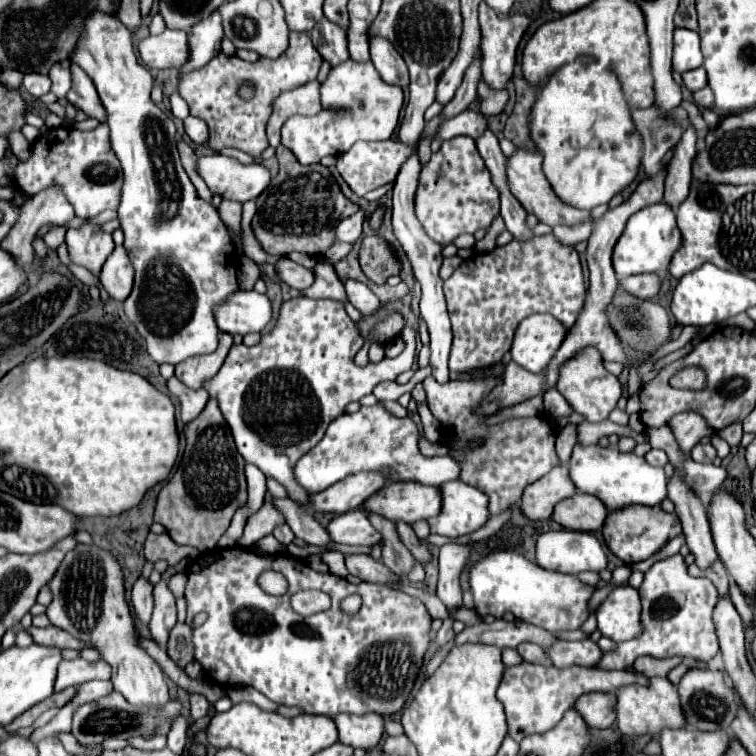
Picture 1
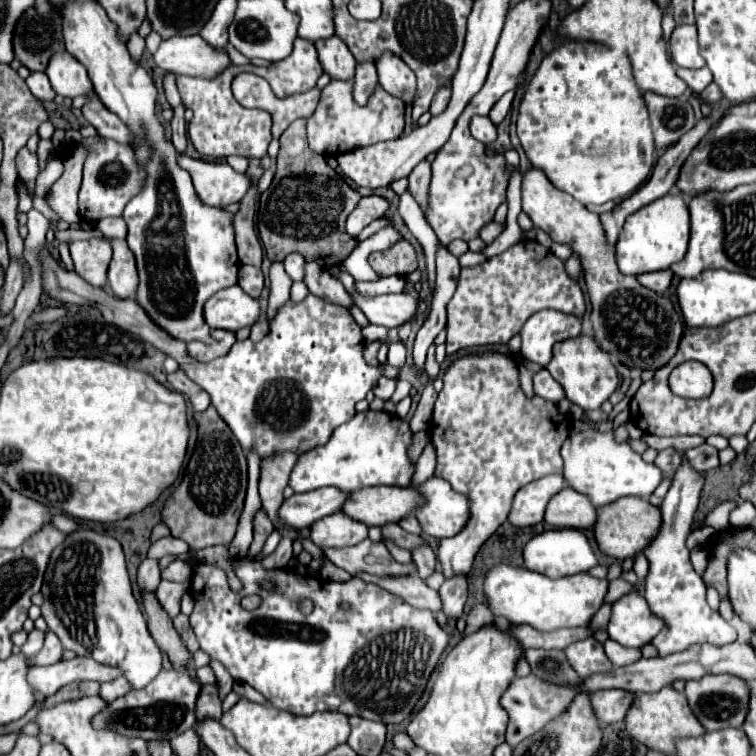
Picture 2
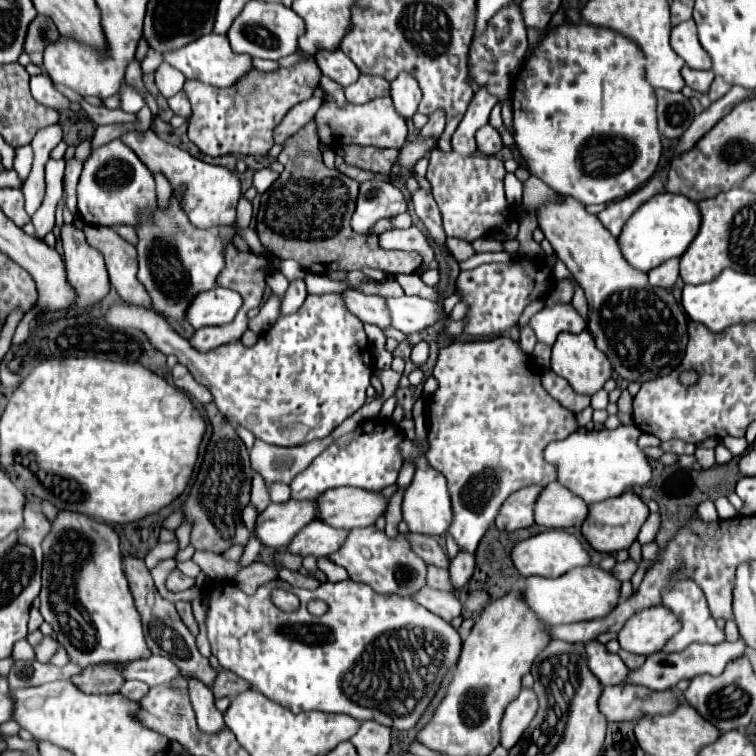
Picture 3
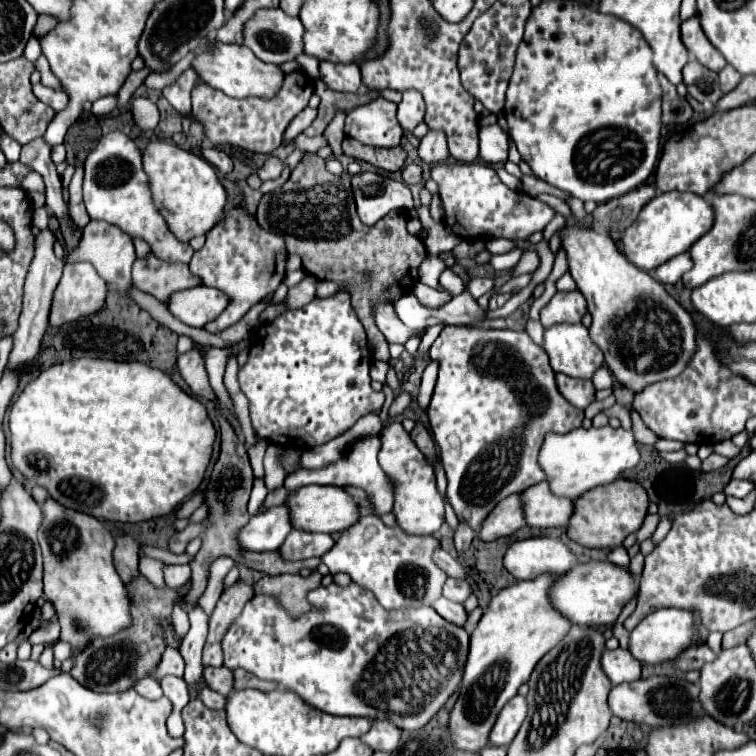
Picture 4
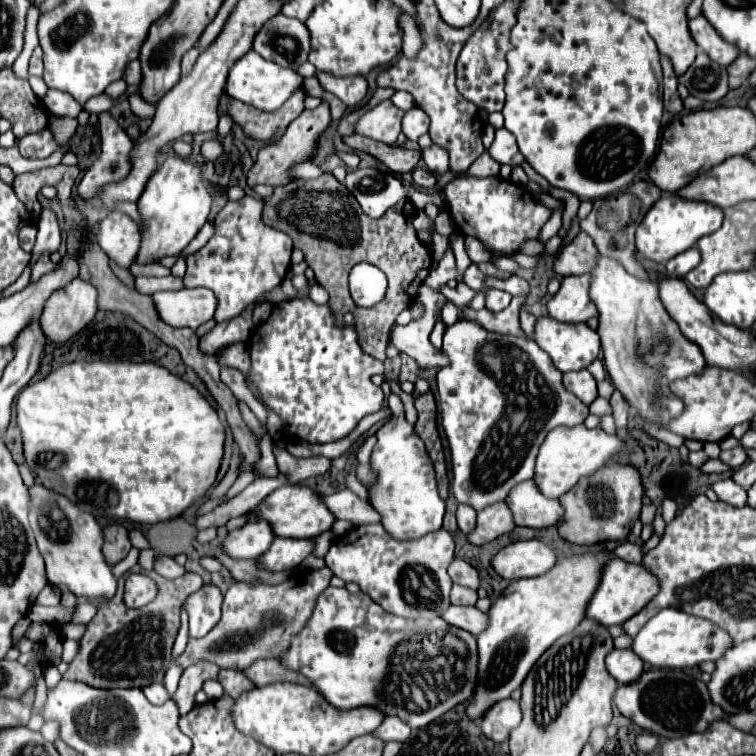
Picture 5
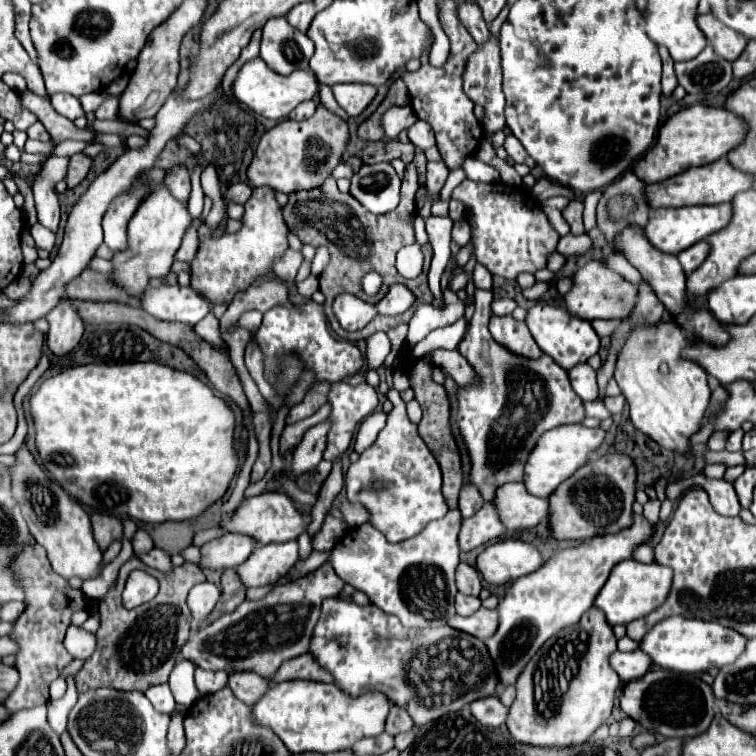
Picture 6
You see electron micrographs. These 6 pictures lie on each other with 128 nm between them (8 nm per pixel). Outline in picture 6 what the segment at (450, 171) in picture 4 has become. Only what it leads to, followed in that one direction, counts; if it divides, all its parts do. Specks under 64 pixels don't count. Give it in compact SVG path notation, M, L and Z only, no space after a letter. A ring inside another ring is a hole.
M464 180L452 194L466 204L472 212L472 240L476 246L476 258L484 264L494 276L502 276L506 280L516 280L518 274L546 268L548 256L556 250L560 234L550 224L544 210L534 204L530 196L516 188L508 188L502 184L482 184Z

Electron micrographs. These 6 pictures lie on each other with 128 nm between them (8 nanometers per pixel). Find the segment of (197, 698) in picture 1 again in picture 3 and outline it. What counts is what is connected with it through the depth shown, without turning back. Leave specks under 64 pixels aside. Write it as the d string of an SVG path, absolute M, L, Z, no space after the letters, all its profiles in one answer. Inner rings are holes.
M220 670L218 678L216 678L216 682L214 682L212 692L214 692L216 698L222 698L222 696L234 698L234 696L238 696L238 694L242 694L244 690L250 690L250 688L252 688L252 686L250 686L244 678L236 676L234 672Z

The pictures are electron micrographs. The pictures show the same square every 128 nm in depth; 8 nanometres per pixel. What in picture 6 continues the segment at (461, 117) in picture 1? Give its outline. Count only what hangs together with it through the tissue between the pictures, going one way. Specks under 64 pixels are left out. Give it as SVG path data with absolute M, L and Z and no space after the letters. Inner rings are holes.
M506 136L504 148L506 148L506 152L512 156L514 162L520 162L520 164L526 164L526 166L530 166L530 168L536 168L536 162L528 156L526 148L520 144L520 140L518 140L516 136Z

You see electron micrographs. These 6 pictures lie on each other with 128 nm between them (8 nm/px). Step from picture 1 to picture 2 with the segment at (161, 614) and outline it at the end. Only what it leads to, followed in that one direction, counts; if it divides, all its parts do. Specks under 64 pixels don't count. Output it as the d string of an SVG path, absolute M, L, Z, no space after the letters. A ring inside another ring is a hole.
M162 580L160 586L156 588L156 598L164 606L164 610L174 618L180 612L180 598L182 594L190 588L190 582L168 582Z

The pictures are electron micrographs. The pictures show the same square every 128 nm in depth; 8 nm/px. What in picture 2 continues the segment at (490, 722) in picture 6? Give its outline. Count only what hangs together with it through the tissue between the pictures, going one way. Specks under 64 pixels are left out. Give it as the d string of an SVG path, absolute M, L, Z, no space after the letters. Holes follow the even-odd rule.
M532 674L528 678L514 678L514 682L508 686L508 690L504 692L504 696L500 700L504 710L510 716L508 730L506 730L506 744L510 744L514 748L526 736L530 736L532 732L538 732L544 724L548 724L548 720L552 720L554 716L564 712L564 708L570 704L574 694L576 692L572 688L560 688L558 684L548 684L548 682L536 680L536 676L532 676Z

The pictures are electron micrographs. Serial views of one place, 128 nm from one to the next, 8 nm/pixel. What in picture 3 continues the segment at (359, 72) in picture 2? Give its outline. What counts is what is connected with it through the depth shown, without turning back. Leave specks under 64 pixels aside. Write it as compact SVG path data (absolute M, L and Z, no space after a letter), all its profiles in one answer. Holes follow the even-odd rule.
M362 74L358 78L358 82L348 86L344 92L346 92L346 98L350 104L364 104L364 102L370 102L380 96L390 96L390 84L384 78Z

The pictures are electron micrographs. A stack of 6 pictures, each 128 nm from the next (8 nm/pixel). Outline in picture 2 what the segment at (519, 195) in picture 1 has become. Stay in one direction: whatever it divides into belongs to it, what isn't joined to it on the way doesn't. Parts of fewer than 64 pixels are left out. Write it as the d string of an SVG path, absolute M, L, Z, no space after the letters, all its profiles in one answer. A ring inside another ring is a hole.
M530 168L524 174L522 180L522 210L530 216L530 220L534 222L536 228L544 230L552 242L558 244L566 244L572 248L572 254L578 254L580 258L580 266L584 272L584 280L586 280L586 288L588 288L588 296L590 296L590 304L592 304L592 314L590 314L590 322L592 322L592 330L594 330L594 338L600 344L600 348L604 352L608 352L612 356L612 360L616 364L624 364L628 368L638 368L638 370L658 370L664 364L670 362L670 358L676 354L682 332L684 332L684 322L678 316L672 300L664 294L652 292L648 288L644 288L636 276L626 276L618 270L616 264L616 248L606 240L604 228L600 224L598 214L586 210L584 204L580 204L578 200L574 200L570 194L556 190L556 186L550 184L550 180L544 176L544 172Z

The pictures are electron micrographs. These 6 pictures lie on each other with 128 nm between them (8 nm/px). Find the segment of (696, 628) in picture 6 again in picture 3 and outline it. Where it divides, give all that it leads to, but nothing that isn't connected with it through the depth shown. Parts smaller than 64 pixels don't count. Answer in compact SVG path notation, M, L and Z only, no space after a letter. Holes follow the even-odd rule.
M654 606L632 616L618 632L618 642L632 654L652 656L666 646L680 626L674 612L664 606Z

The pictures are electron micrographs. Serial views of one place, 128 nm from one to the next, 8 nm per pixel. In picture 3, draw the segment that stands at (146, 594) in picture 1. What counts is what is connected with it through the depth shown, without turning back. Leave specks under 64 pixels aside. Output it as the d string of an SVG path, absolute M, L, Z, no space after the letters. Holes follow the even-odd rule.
M172 540L172 542L158 542L158 546L154 546L154 548L146 554L144 562L146 562L148 568L154 568L160 560L174 558L176 552L178 552L178 540Z

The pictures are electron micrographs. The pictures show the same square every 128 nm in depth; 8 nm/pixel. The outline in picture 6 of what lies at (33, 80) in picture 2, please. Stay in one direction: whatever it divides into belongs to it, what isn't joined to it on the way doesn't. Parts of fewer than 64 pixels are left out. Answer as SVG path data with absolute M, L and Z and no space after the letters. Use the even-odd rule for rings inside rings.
M54 94L50 98L50 102L52 102L54 110L58 114L66 116L68 120L76 120L76 118L84 116L84 110L80 106L80 100L76 96L72 96L72 94Z

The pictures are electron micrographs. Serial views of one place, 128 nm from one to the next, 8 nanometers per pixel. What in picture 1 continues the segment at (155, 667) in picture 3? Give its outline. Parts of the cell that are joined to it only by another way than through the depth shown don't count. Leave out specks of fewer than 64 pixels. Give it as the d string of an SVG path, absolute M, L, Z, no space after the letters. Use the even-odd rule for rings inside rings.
M84 658L62 660L58 664L58 674L54 682L54 692L60 692L68 686L78 686L88 680L110 680L110 666L102 660L88 662Z

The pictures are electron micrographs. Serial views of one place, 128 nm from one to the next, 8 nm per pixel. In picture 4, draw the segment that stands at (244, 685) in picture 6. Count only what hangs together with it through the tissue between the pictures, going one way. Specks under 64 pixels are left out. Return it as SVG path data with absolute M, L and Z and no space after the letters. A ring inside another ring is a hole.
M226 666L206 668L204 676L206 676L208 686L214 688L214 690L216 690L218 694L222 694L222 696L228 696L228 694L234 690L234 674L232 674L232 670L228 670Z

